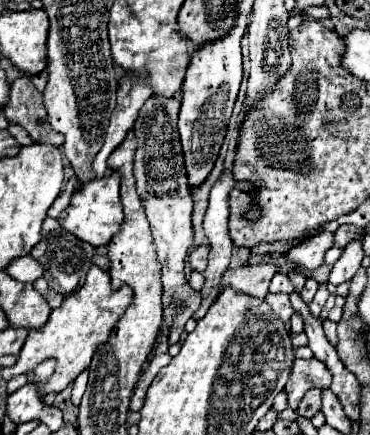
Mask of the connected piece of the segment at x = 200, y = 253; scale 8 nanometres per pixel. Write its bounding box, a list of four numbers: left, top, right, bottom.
[190,247,208,273]

